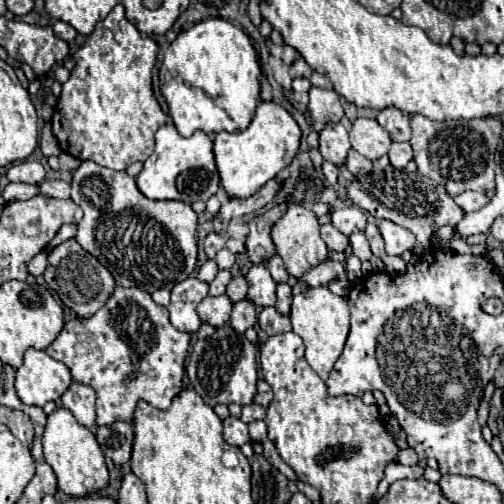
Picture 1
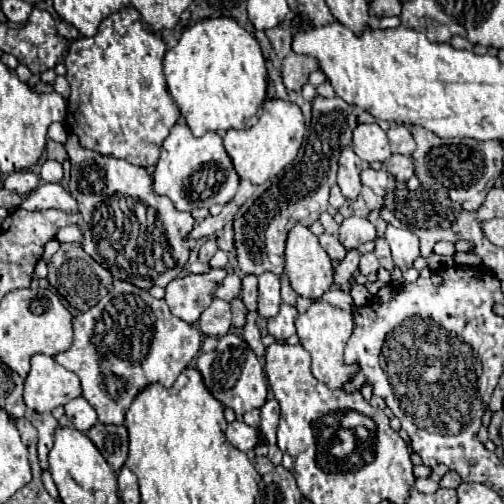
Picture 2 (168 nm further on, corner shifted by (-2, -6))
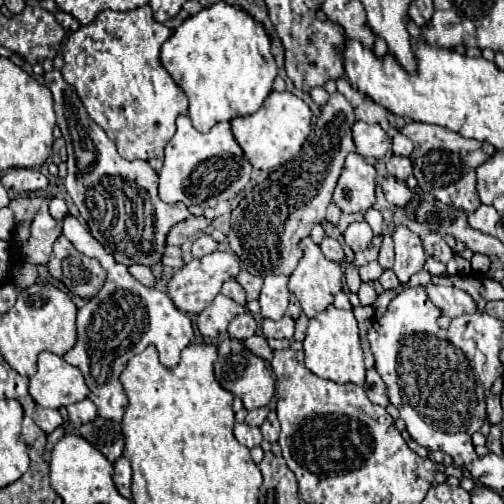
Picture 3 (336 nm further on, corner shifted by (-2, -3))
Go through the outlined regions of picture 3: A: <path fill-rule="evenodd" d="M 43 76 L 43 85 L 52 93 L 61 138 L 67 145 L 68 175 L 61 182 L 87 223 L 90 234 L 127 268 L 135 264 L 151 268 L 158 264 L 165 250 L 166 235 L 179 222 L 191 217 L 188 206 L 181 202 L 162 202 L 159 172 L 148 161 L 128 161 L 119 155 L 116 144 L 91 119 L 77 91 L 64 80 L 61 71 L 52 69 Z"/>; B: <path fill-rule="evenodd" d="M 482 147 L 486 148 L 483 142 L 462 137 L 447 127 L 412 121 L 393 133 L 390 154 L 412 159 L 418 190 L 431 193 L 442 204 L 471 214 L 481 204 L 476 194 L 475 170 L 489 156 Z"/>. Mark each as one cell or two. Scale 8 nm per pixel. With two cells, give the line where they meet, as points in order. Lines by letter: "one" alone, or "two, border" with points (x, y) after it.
A: one
B: two, border (399, 129), (413, 144), (410, 156)

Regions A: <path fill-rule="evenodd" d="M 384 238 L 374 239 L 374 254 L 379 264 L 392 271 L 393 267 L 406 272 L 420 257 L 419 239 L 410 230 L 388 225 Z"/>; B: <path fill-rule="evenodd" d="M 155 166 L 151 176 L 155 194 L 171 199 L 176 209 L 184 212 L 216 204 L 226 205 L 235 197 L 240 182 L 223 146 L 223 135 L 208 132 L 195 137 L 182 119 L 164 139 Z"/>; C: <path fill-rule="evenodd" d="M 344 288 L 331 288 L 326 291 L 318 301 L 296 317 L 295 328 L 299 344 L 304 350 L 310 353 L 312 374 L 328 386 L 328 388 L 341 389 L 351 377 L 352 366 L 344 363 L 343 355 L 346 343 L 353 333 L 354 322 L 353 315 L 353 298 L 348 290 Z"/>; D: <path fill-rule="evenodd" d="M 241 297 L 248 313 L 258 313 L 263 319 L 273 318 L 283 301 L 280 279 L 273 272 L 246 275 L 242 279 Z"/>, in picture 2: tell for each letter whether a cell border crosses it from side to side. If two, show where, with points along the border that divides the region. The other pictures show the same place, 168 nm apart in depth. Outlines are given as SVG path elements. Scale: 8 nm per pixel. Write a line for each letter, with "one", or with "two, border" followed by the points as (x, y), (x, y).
A: two, border (384, 237), (390, 248), (390, 256), (394, 266)
B: one
C: two, border (319, 299), (335, 305), (350, 311)
D: two, border (257, 276), (256, 294), (257, 312)

